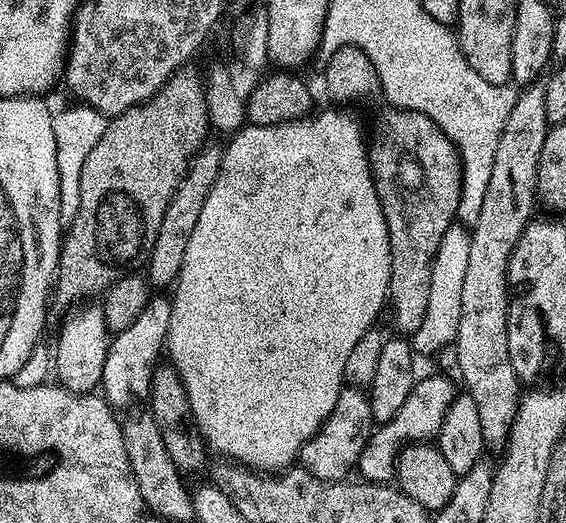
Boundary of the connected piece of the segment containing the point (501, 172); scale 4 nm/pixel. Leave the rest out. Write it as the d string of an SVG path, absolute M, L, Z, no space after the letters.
M532 84L516 93L513 112L509 112L501 141L497 143L497 160L493 160L493 173L489 175L489 189L485 191L481 216L477 216L477 224L470 227L469 265L461 287L461 324L457 328L453 351L459 374L467 385L464 387L477 403L481 436L487 448L506 447L521 397L521 383L517 372L513 372L513 360L509 360L507 269L509 256L521 232L536 213L537 172L549 129L545 116L545 90L546 85Z

